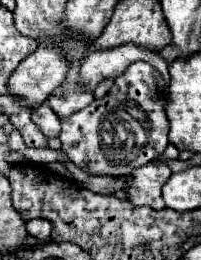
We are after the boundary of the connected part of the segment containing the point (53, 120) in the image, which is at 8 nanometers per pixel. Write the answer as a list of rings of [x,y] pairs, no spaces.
[[[44,102],[40,108],[36,108],[32,112],[32,118],[34,118],[36,126],[42,130],[42,134],[46,134],[46,138],[56,138],[60,134],[60,118],[50,110],[48,102]]]

